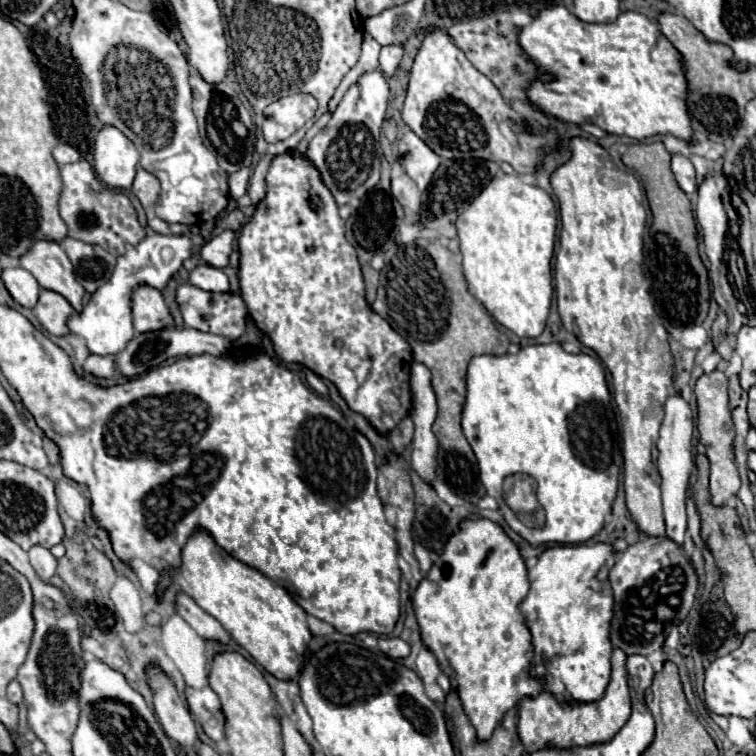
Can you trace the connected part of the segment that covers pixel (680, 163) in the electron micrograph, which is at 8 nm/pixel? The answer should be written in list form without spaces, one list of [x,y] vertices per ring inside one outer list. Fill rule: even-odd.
[[[673,156],[671,160],[671,170],[675,174],[675,180],[679,188],[685,194],[695,194],[697,192],[697,182],[695,182],[695,168],[685,156]]]

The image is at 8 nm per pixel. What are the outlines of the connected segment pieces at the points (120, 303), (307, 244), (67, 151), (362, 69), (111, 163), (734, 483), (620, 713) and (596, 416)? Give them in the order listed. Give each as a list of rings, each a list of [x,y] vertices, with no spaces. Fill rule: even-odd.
[[[149,232],[143,242],[129,246],[127,252],[117,258],[117,266],[109,282],[105,282],[85,304],[81,312],[73,312],[67,320],[69,332],[85,340],[89,354],[97,356],[115,356],[125,350],[127,342],[135,336],[131,322],[131,292],[139,284],[149,284],[153,288],[163,288],[169,278],[181,268],[183,260],[193,252],[193,244],[187,236],[163,236]]]
[[[293,150],[277,154],[269,166],[265,182],[267,196],[257,204],[253,218],[243,226],[237,242],[241,254],[241,298],[247,304],[249,316],[255,320],[257,328],[273,340],[275,352],[281,360],[303,364],[321,378],[331,380],[349,408],[363,414],[379,434],[387,436],[411,410],[411,348],[367,306],[361,264],[353,246],[345,240],[345,222],[339,216],[333,194],[325,188],[325,182],[321,180],[317,168],[313,168],[311,160]],[[335,336],[343,340],[341,344],[345,348],[335,348]]]
[[[57,144],[57,146],[53,148],[53,158],[55,158],[55,162],[61,166],[61,164],[77,162],[77,160],[81,158],[81,154],[79,154],[73,146],[69,146],[69,144]]]
[[[364,33],[362,41],[362,52],[357,62],[357,66],[353,68],[353,72],[349,70],[349,72],[345,74],[345,78],[341,80],[339,88],[335,90],[335,96],[333,96],[333,100],[331,100],[331,104],[329,104],[329,112],[333,112],[333,110],[335,110],[335,106],[339,104],[339,100],[343,98],[343,94],[347,92],[347,88],[349,88],[353,82],[357,82],[357,78],[359,78],[361,74],[376,70],[378,68],[380,50],[380,44],[378,44],[377,41],[369,34]]]
[[[113,126],[101,128],[95,140],[95,172],[109,188],[129,190],[135,180],[139,152],[133,142]]]
[[[715,370],[709,374],[703,374],[695,384],[695,396],[697,396],[697,430],[699,430],[699,442],[705,446],[705,454],[711,462],[711,502],[715,506],[725,506],[725,502],[737,494],[741,482],[737,474],[737,466],[733,460],[733,436],[735,426],[731,422],[731,412],[727,406],[727,378],[723,372]]]
[[[613,650],[611,656],[611,682],[605,690],[605,696],[591,704],[561,704],[549,692],[541,692],[537,698],[523,698],[519,704],[519,724],[517,734],[525,746],[525,754],[533,754],[545,748],[575,748],[575,746],[593,746],[613,740],[613,736],[625,726],[631,716],[631,698],[627,688],[625,672],[625,654]]]
[[[537,344],[521,348],[517,354],[473,356],[469,362],[463,434],[477,456],[479,476],[487,494],[499,502],[499,510],[509,528],[533,548],[541,544],[581,544],[603,528],[619,486],[619,462],[615,462],[615,444],[611,436],[613,418],[605,370],[593,356],[567,354],[559,344]],[[517,472],[529,474],[537,480],[539,502],[547,514],[545,528],[535,530],[523,526],[503,502],[503,480]]]

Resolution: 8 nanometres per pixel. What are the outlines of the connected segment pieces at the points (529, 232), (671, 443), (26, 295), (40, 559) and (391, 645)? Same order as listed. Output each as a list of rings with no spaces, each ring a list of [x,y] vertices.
[[[489,160],[487,164],[497,164],[497,170],[493,172],[495,178],[473,202],[467,204],[465,211],[459,214],[455,222],[461,242],[467,288],[507,330],[515,332],[519,338],[537,338],[545,330],[551,310],[553,296],[551,258],[555,248],[557,210],[551,196],[545,190],[535,188],[539,187],[537,180],[537,185],[529,186],[524,182],[525,177],[519,175],[509,163]]]
[[[673,392],[665,402],[665,418],[661,424],[661,436],[657,442],[659,448],[659,472],[661,472],[661,494],[663,494],[663,514],[665,514],[665,526],[667,526],[667,538],[675,544],[683,546],[685,530],[687,530],[687,514],[685,514],[685,492],[689,484],[689,474],[693,468],[693,452],[691,452],[691,440],[693,440],[693,414],[687,404],[687,400]]]
[[[7,268],[3,270],[3,282],[13,296],[15,302],[19,302],[25,308],[33,308],[39,298],[39,284],[37,280],[23,268]]]
[[[33,546],[33,548],[29,550],[29,560],[31,560],[31,566],[35,568],[37,576],[41,576],[41,580],[47,582],[47,580],[55,574],[57,560],[53,558],[53,554],[51,554],[47,548]]]
[[[379,638],[379,648],[389,658],[407,658],[409,656],[409,644],[401,638]]]

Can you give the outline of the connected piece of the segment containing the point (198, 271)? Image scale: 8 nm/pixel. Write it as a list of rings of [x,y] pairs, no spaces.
[[[209,264],[197,266],[189,272],[189,284],[209,290],[209,292],[229,292],[229,280],[221,268],[213,268]]]

